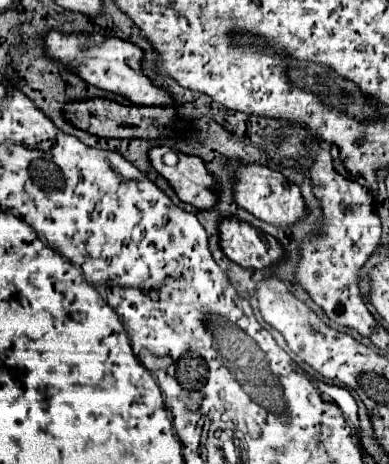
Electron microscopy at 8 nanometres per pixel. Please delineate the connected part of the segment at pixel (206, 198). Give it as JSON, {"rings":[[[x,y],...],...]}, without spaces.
{"rings":[[[168,146],[150,148],[148,158],[154,170],[168,180],[168,184],[174,188],[176,196],[192,204],[200,210],[208,210],[216,204],[216,182],[210,176],[210,172],[204,168],[202,160],[196,160],[196,156],[178,156],[176,166],[166,166],[162,162],[162,156],[168,152]]]}

